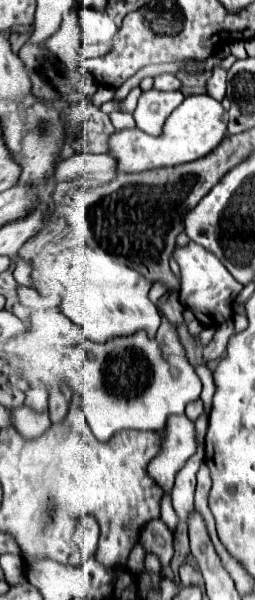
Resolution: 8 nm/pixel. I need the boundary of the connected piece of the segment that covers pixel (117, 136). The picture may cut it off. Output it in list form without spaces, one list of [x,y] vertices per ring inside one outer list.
[[[208,94],[186,96],[184,102],[168,116],[160,136],[150,136],[140,128],[116,130],[108,138],[108,154],[116,160],[116,172],[144,172],[160,166],[178,166],[212,152],[226,136],[228,114],[218,100]]]

